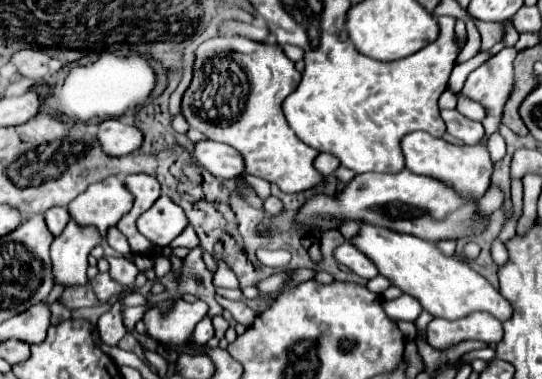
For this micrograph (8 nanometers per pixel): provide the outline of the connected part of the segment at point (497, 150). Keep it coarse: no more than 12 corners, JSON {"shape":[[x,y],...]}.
{"shape":[[499,131],[487,137],[493,161],[505,155],[505,139]]}

